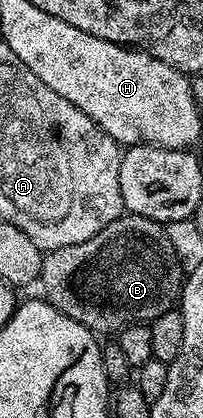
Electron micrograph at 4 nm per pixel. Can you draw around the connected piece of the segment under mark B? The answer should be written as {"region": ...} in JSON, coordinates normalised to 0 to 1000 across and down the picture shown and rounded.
{"region":[[[616,507],[527,536],[527,545],[448,565],[448,574],[236,600],[202,620],[197,675],[217,720],[251,725],[276,742],[483,801],[557,804],[660,775],[759,770],[803,746],[857,739],[892,708],[901,639],[798,533]]]}

